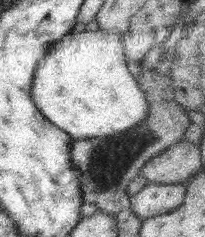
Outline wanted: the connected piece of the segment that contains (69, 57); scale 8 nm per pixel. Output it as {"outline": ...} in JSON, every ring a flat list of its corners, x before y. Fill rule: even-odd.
{"outline":[[105,29,81,33,71,31,56,41,37,64,32,82,32,100,53,125,66,131,73,140,126,132,146,118,149,103,146,94,139,89,138,81,127,70,121,35]]}

